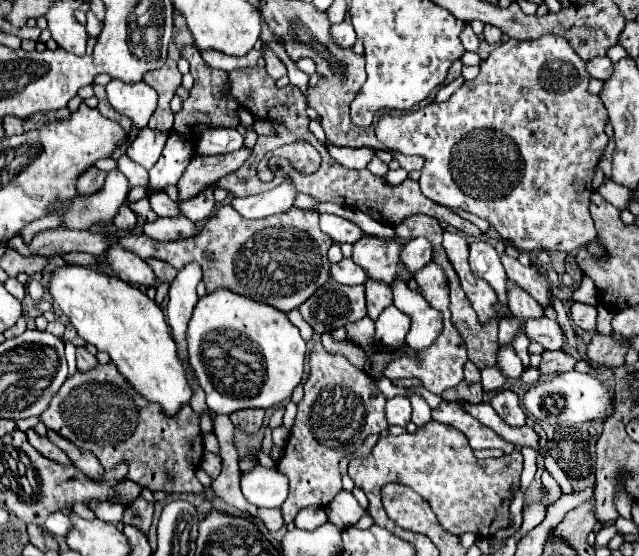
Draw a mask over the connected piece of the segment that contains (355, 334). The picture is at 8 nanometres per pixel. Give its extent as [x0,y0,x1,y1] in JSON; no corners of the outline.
[345,316,375,348]

